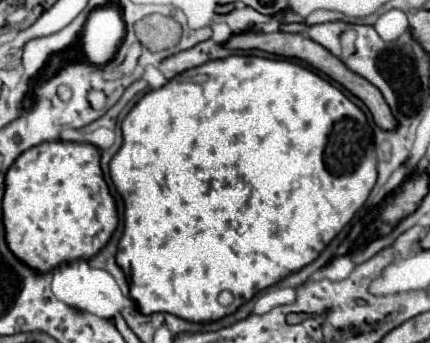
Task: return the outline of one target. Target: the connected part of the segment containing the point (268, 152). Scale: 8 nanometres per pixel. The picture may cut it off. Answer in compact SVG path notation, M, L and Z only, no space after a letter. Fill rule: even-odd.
M229 55L227 59L209 61L201 67L189 69L173 77L157 91L149 91L123 119L123 145L109 163L111 181L125 203L123 237L117 249L117 265L129 281L129 297L137 303L143 315L171 313L193 323L211 323L235 313L255 293L283 281L305 265L313 263L333 237L353 219L353 215L367 201L377 179L377 157L373 145L373 131L363 111L351 103L341 89L331 85L317 73L285 59L265 59L255 55ZM221 291L233 293L233 303L223 307L217 297Z

